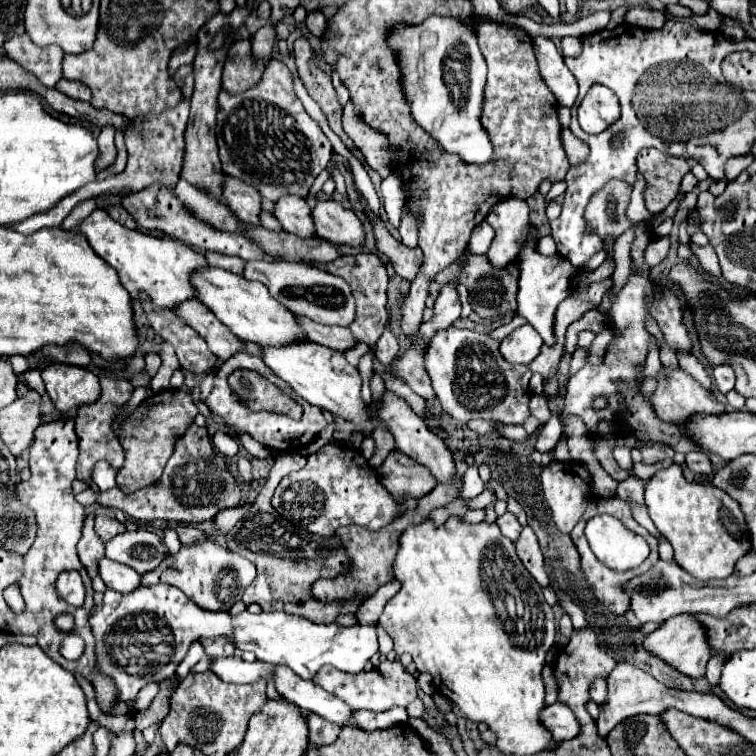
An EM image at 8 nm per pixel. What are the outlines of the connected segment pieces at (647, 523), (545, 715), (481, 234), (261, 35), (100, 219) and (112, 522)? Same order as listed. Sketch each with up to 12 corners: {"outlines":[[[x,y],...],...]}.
{"outlines":[[[630,501],[634,519],[646,527],[657,539],[664,537],[656,529],[652,519],[646,513],[646,507],[638,507]],[[566,703],[546,705],[540,719],[554,741],[580,731]],[[482,221],[470,235],[466,255],[484,255],[494,239],[494,229]],[[274,25],[258,29],[252,43],[252,57],[268,61],[276,41]],[[104,209],[74,233],[118,271],[132,299],[172,309],[194,297],[204,255],[114,221]],[[98,515],[94,529],[104,541],[124,533],[118,519]]]}

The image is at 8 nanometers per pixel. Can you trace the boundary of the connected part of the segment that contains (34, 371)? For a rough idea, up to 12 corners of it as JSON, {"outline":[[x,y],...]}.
{"outline":[[30,367],[22,373],[30,389],[44,393],[40,367]]}

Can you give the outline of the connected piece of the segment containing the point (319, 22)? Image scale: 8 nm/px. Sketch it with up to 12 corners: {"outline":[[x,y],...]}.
{"outline":[[310,11],[306,27],[314,37],[322,37],[328,19],[322,11]]}

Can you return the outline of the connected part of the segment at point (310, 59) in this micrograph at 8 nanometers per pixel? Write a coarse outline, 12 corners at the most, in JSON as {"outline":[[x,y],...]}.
{"outline":[[308,39],[294,41],[296,69],[308,95],[322,107],[330,129],[350,153],[364,155],[342,129],[342,105]]}

